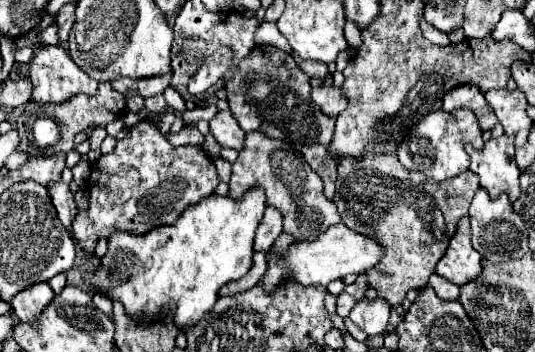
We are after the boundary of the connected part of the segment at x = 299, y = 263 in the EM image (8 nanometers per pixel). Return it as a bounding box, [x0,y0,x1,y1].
[262,224,384,290]

